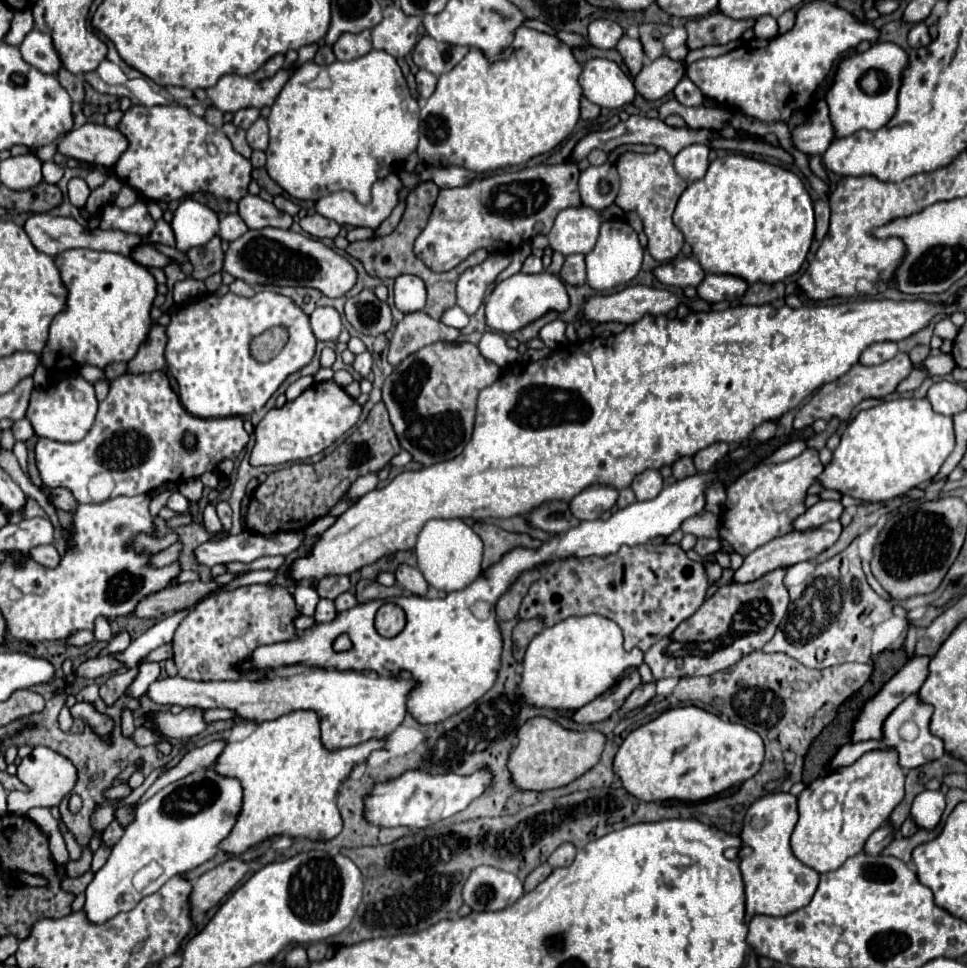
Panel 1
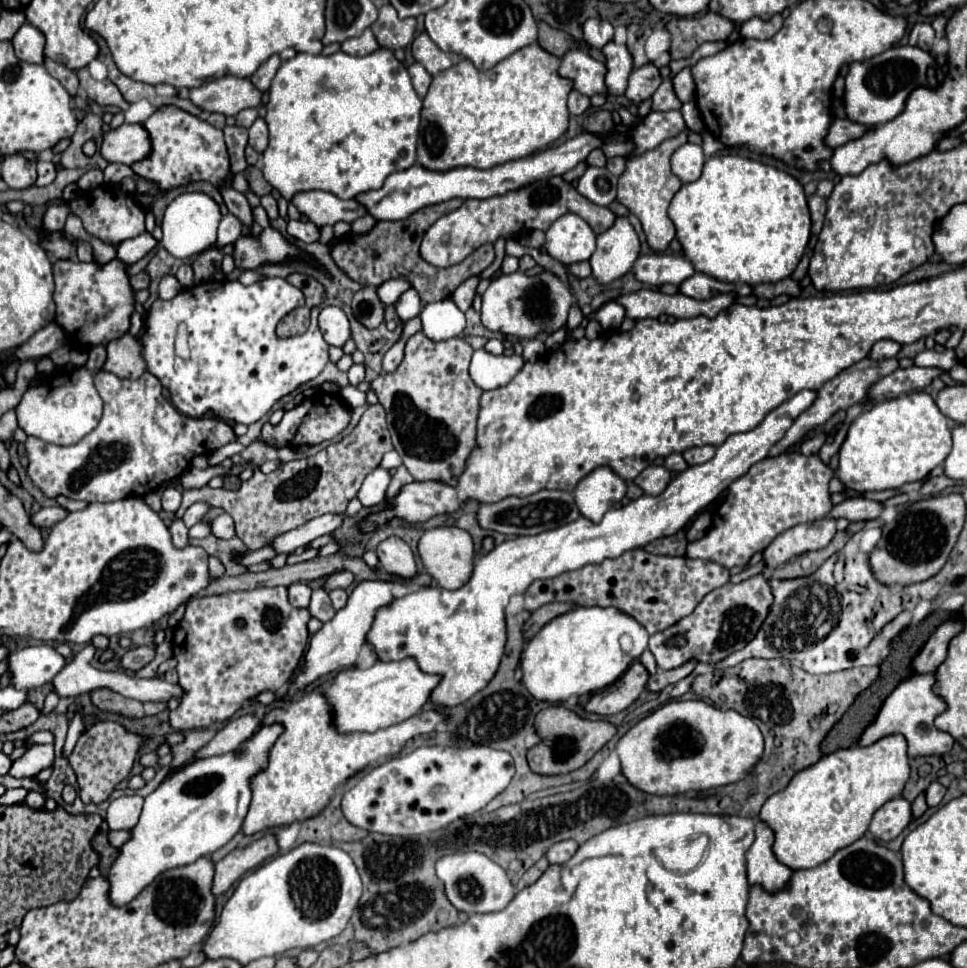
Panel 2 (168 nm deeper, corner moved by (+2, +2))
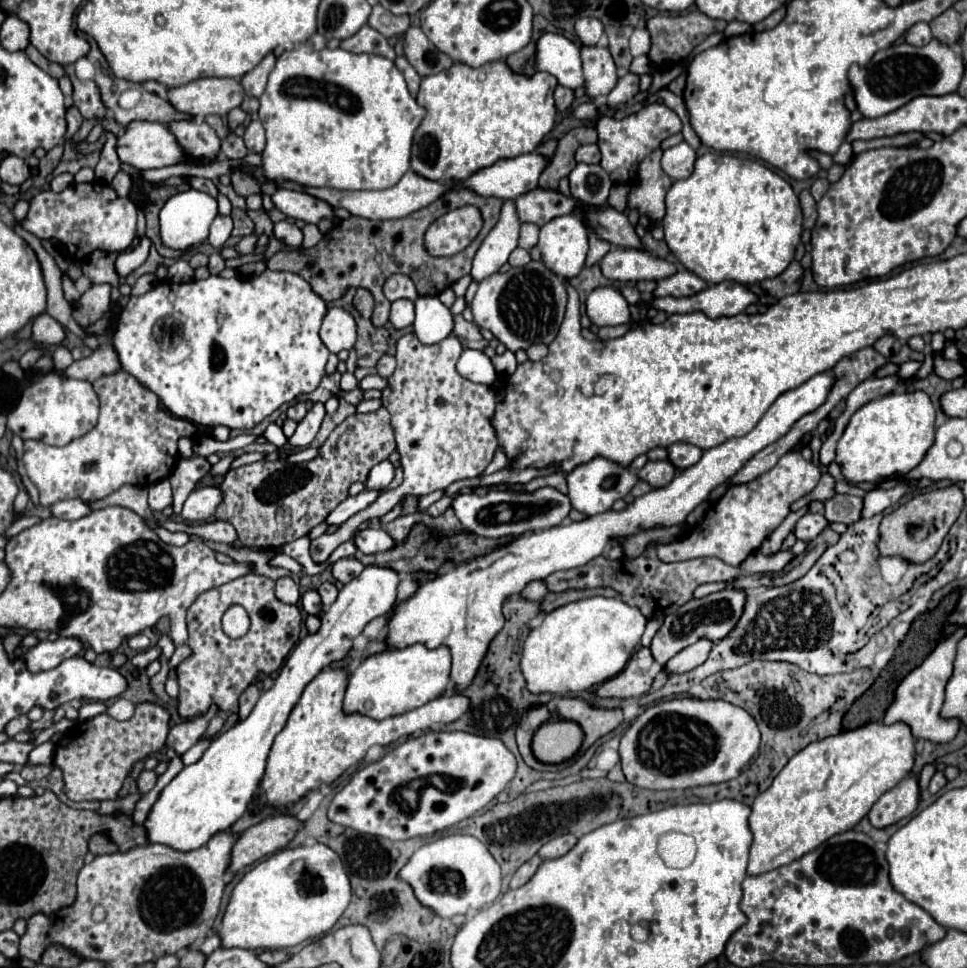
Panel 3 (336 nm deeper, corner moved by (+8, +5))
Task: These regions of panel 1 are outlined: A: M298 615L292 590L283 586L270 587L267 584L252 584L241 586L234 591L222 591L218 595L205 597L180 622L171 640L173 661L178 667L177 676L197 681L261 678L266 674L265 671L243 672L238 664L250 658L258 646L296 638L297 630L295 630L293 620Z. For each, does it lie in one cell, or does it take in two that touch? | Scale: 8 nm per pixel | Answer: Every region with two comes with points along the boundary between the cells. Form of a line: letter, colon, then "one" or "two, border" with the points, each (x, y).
A: one

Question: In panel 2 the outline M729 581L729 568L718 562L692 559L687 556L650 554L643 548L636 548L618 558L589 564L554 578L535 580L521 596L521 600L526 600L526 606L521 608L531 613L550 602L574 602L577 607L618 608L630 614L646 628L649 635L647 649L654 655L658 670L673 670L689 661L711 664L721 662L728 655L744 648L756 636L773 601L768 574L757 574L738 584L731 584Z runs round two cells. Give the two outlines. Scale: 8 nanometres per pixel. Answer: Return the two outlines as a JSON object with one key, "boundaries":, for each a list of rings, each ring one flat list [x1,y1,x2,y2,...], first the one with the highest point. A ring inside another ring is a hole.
{"boundaries":[[[636,548,618,558,589,564,554,578,535,580,521,596,521,600,526,600,526,606,521,608,531,613,550,602,574,602,577,607,612,606,630,614,651,635,691,614,706,594,729,581,729,568,718,562,650,554,643,548]],[[757,574,739,582,725,584,704,596,695,610,662,632,649,635,647,649,654,655,658,670,673,670,685,662,715,664,744,648,764,622,772,605,773,594,768,574]]]}

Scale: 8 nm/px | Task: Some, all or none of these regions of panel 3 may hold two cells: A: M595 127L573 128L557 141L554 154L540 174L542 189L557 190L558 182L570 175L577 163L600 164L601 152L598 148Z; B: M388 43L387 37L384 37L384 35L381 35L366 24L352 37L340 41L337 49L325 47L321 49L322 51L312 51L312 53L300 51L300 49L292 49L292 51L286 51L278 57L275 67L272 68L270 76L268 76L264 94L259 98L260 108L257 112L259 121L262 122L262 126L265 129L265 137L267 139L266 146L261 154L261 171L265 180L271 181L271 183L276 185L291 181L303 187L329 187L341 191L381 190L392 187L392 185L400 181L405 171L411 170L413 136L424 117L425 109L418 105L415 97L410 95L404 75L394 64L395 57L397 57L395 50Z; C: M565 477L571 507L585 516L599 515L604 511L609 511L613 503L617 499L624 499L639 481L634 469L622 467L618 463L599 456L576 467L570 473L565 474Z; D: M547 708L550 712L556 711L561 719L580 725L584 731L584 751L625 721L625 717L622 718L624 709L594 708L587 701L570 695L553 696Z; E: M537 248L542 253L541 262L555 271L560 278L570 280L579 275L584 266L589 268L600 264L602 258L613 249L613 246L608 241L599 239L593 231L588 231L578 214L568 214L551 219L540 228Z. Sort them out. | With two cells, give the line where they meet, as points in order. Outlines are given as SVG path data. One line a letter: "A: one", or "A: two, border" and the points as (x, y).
A: two, border (596, 144), (580, 144), (574, 153), (574, 159), (577, 162)
B: two, border (339, 45), (341, 48), (351, 52), (374, 52), (393, 60)
C: one
D: one
E: two, border (588, 231), (588, 249), (584, 262), (585, 265)

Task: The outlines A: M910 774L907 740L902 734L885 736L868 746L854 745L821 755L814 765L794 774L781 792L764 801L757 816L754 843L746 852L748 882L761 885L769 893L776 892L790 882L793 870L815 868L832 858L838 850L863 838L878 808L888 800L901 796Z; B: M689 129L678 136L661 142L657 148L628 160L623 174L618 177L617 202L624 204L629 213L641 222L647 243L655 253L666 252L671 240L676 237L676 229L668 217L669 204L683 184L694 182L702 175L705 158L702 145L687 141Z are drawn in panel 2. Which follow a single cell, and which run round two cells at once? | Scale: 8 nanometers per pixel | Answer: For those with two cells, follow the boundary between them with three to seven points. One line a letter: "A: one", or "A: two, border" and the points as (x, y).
A: two, border (758, 820), (773, 833), (773, 841), (771, 843), (773, 855), (792, 871)
B: two, border (687, 141), (680, 145), (670, 157), (671, 171), (683, 183)

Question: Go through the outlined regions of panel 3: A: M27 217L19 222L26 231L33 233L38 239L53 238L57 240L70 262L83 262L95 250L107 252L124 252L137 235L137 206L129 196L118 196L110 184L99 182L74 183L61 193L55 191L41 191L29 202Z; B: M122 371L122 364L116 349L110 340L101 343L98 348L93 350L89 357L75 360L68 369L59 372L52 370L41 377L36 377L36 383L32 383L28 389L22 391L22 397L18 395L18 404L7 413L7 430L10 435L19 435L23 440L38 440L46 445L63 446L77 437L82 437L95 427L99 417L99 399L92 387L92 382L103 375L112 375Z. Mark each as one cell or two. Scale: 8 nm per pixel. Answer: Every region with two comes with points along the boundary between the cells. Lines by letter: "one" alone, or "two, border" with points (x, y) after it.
A: one
B: two, border (61, 373), (72, 378), (87, 380), (91, 384)

